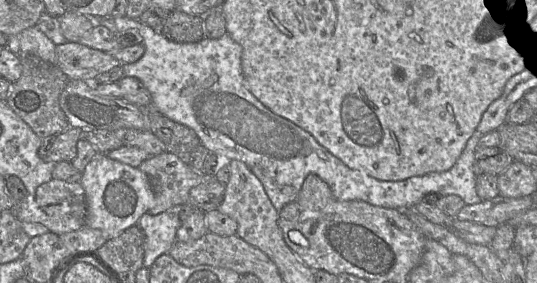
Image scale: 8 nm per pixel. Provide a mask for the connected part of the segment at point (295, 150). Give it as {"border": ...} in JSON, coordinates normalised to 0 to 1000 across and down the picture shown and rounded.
{"border":[[[235,57],[212,60],[212,81],[218,113],[255,102],[264,124],[264,152],[270,163],[270,184],[257,216],[225,226],[231,269],[259,279],[281,336],[281,375],[311,417],[361,459],[376,512],[391,541],[406,548],[415,569],[454,572],[486,640],[518,749],[533,721],[553,703],[564,643],[575,615],[587,615],[600,633],[615,661],[618,689],[628,707],[669,707],[726,739],[769,735],[797,686],[853,689],[868,724],[886,721],[898,707],[886,675],[886,625],[899,608],[892,604],[885,576],[885,530],[899,473],[888,459],[872,491],[857,555],[836,601],[803,608],[749,640],[709,640],[676,604],[650,594],[596,512],[575,466],[493,378],[460,311],[449,240],[451,166],[425,117],[404,138],[384,131],[365,152],[326,152],[266,85],[261,67],[242,67]]]}

